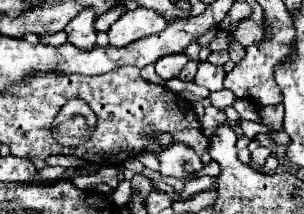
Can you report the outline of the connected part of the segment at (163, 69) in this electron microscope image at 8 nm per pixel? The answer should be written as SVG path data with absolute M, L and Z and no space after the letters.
M180 54L180 56L164 56L164 60L158 60L154 66L156 66L156 74L166 82L178 78L186 64L188 64L188 56Z

